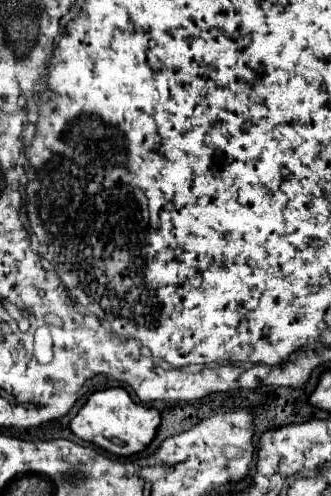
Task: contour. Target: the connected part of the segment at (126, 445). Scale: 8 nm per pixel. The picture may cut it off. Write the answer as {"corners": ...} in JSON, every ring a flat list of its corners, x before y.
{"corners":[[108,388,94,392,78,414,70,420,70,430,84,442,92,442,116,456,132,456,142,452,156,434,160,412,136,404,124,388]]}

